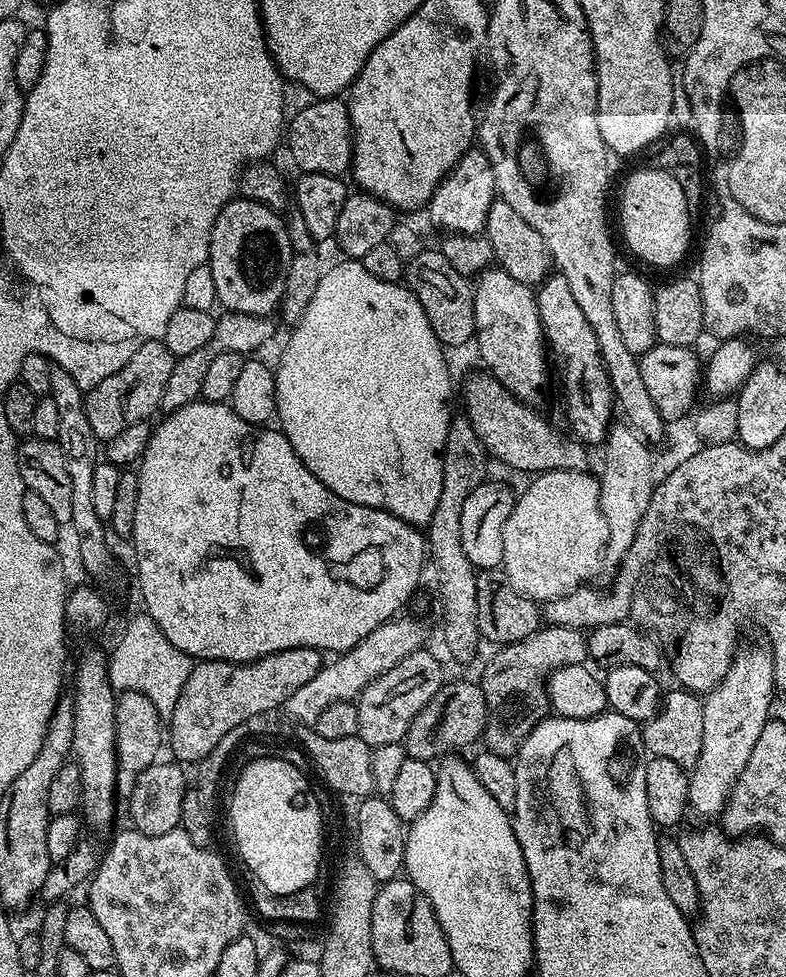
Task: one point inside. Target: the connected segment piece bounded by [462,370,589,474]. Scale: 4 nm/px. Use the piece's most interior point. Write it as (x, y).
(519, 437)

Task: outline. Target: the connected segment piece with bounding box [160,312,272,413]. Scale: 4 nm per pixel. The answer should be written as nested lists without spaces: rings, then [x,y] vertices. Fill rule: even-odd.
[[[228,312],[224,314],[224,317],[221,315],[217,319],[216,329],[210,343],[202,346],[200,350],[194,350],[194,354],[186,354],[177,359],[174,370],[170,370],[170,379],[166,382],[166,390],[162,390],[160,408],[165,413],[169,413],[197,399],[202,390],[202,382],[206,378],[206,370],[210,370],[210,362],[216,357],[217,352],[227,352],[233,346],[238,346],[241,353],[255,353],[252,351],[262,347],[272,336],[270,321],[268,316],[247,316],[241,312]]]

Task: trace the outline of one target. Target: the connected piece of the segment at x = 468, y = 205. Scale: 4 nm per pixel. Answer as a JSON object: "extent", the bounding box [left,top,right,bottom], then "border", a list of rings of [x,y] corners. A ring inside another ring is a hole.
{"extent":[426,146,497,236],"border":[[[473,146],[462,154],[462,158],[440,180],[440,185],[428,199],[426,213],[440,228],[448,228],[449,233],[461,232],[474,236],[485,231],[487,214],[493,200],[497,199],[494,182],[494,166],[490,166],[490,158],[478,146]]]}

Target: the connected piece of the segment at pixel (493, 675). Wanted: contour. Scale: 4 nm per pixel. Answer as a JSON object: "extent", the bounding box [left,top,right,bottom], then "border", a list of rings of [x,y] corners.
{"extent":[478,626,590,757],"border":[[[542,626],[522,642],[503,645],[488,664],[484,677],[478,680],[488,707],[488,724],[483,732],[487,751],[515,757],[522,742],[549,715],[548,678],[562,666],[583,664],[590,656],[590,640],[579,628]]]}

